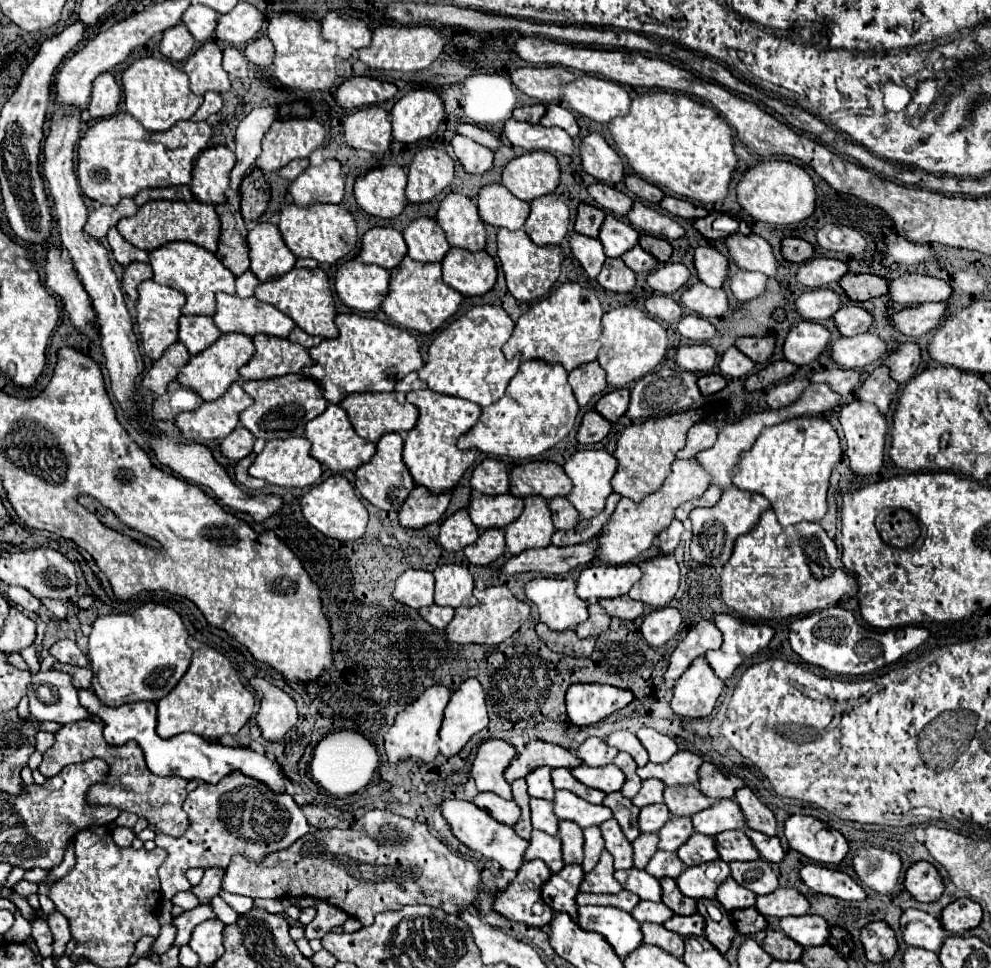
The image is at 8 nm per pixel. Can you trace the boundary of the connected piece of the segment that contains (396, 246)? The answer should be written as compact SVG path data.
M373 227L363 235L361 253L365 265L379 265L383 269L393 269L401 263L407 253L403 235L393 227Z

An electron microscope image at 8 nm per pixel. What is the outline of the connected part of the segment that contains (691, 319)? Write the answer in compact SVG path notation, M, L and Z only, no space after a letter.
M699 315L683 317L677 323L677 331L679 331L681 337L691 339L695 343L705 343L705 341L709 341L715 335L715 327L707 319L703 319Z

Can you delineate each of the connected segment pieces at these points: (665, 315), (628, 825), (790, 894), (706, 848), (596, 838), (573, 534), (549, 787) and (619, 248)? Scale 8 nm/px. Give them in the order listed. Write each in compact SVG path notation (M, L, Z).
M651 295L645 301L645 307L655 319L661 319L667 323L675 323L683 317L681 305L677 301L673 301L669 295Z
M615 791L615 793L609 793L603 801L603 805L607 805L611 811L613 811L613 817L619 821L621 829L623 829L623 835L629 839L629 841L635 841L639 837L639 807L635 807L631 803L631 799L627 799L621 791Z
M779 887L773 893L757 897L755 909L765 917L787 917L787 915L807 915L811 903L803 893L793 887Z
M693 833L689 837L689 841L679 847L677 855L687 867L719 859L719 853L717 853L717 847L715 847L715 839L707 837L707 835L701 835L701 833Z
M587 827L587 829L583 829L583 835L585 835L585 861L583 861L583 871L589 873L595 867L595 863L599 861L599 855L601 855L601 851L605 847L603 847L603 837L601 837L599 827Z
M611 493L611 495L607 497L605 509L603 509L597 517L583 519L583 521L579 521L573 529L569 529L569 531L555 531L551 543L563 547L563 545L579 545L579 543L591 541L595 535L599 535L599 531L603 529L605 521L613 515L613 511L615 511L619 499L621 499L621 497L619 497L617 493Z
M539 767L531 771L527 777L527 791L529 797L539 797L539 799L555 799L555 787L551 783L551 767Z
M607 215L605 223L601 227L599 239L605 247L605 255L611 259L617 259L639 243L639 231L635 231L635 227L619 221L617 217Z

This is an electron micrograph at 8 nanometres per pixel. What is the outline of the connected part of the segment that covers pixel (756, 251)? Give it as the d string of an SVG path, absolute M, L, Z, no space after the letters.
M729 235L725 239L729 245L731 259L747 271L761 271L769 277L775 277L777 273L777 259L773 255L773 247L759 235Z

